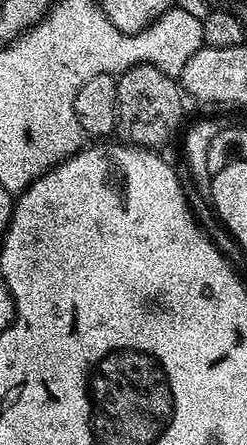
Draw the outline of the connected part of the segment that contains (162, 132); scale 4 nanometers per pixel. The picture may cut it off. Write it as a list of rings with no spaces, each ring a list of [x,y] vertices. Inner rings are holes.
[[[148,63],[122,72],[117,79],[119,125],[117,135],[132,147],[163,149],[163,146],[180,134],[183,123],[183,99],[185,92],[172,76]],[[179,126],[180,131],[179,131]],[[179,131],[179,132],[178,132]]]

